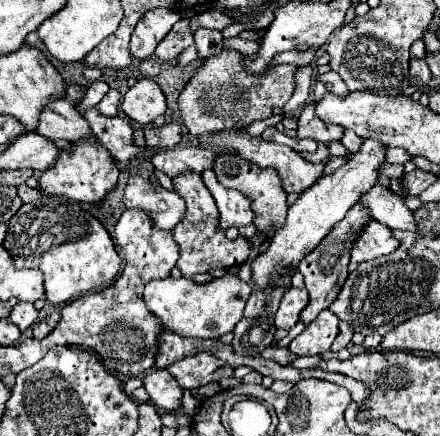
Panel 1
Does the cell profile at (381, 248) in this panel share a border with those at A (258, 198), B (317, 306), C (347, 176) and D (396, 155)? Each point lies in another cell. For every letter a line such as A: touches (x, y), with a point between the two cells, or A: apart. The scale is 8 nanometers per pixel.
A: apart
B: touches (356, 239)
C: apart
D: apart

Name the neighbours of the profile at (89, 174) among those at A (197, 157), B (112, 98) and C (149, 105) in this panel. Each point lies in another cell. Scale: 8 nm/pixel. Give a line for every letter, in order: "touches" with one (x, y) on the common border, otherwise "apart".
A: apart
B: apart
C: apart

